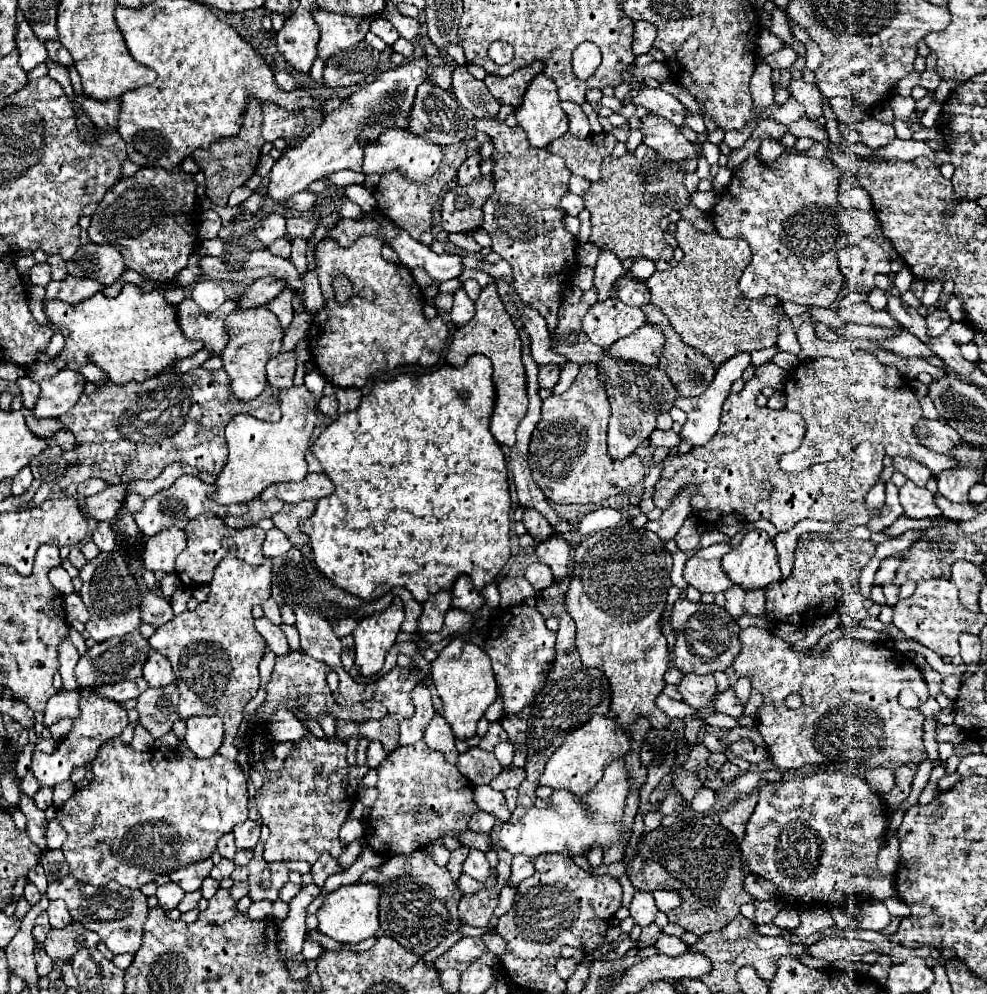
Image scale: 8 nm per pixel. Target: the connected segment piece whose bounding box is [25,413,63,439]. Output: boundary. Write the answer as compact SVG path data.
M27 413L25 423L29 427L31 433L35 433L41 439L51 439L53 433L57 433L61 427L61 423L57 423L57 419L37 419L33 413Z

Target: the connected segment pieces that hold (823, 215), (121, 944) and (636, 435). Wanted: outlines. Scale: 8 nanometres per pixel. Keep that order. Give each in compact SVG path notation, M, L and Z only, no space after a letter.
M783 153L773 163L763 163L761 155L749 155L731 177L729 187L721 193L717 205L711 209L711 221L719 235L741 237L753 251L753 261L741 275L739 289L745 297L775 295L779 301L793 301L807 307L829 307L843 283L841 269L837 265L837 251L849 235L841 227L841 213L845 207L839 203L839 175L829 159L815 159L807 155Z
M69 873L69 875L49 883L47 897L49 899L63 899L67 903L67 909L69 909L73 921L85 923L85 927L89 927L89 931L95 931L113 955L117 955L117 953L131 953L133 955L141 947L143 923L149 913L147 897L141 891L123 887L117 881L109 881L107 885L99 885L99 887L85 885L85 883L79 883Z
M607 353L601 361L609 387L609 403L611 403L611 419L609 419L609 455L611 459L625 459L649 437L649 433L655 429L655 419L661 411L669 411L673 407L673 401L679 397L673 383L669 383L669 377L663 371L657 371L657 367L645 367L639 363L617 363L615 359L609 359Z

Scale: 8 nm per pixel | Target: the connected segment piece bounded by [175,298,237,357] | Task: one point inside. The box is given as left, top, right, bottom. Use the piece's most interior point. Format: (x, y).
(196, 324)

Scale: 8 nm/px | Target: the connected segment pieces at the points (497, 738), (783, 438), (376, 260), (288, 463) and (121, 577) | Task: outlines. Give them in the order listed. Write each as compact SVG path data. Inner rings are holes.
M493 721L493 723L489 725L487 735L481 739L479 749L483 749L483 751L493 751L493 747L495 747L497 743L501 743L501 741L507 741L507 735L505 735L503 727L499 725L499 721Z
M773 363L757 367L755 377L745 383L743 391L727 397L721 425L713 439L705 447L665 461L661 479L655 485L655 505L659 509L669 507L671 497L677 495L681 487L695 485L699 487L699 493L693 497L693 515L705 523L715 523L723 515L739 513L749 523L769 519L779 531L789 531L801 519L845 521L853 517L853 525L867 525L869 519L879 513L865 507L865 495L883 471L883 447L879 451L871 443L861 443L833 463L813 465L807 471L793 475L781 471L777 461L783 453L801 445L805 423L801 415L787 409L759 409L755 397L763 387L781 389L784 380L785 371Z
M363 235L357 241L353 241L353 245L349 245L349 247L341 247L335 239L325 237L315 247L315 275L319 277L319 285L321 285L325 305L323 305L321 311L317 311L313 315L307 339L309 339L313 365L335 387L359 387L361 389L369 381L369 377L391 371L397 365L405 365L405 363L417 363L417 365L423 365L423 367L431 367L431 365L437 363L437 359L441 357L441 353L447 345L449 333L447 333L447 325L443 323L443 319L435 317L435 319L429 321L429 319L423 317L423 303L425 303L423 291L415 283L411 271L401 263L385 261L381 257L381 247L383 247L383 243L373 235ZM335 273L345 273L353 279L357 295L347 305L339 305L333 299L331 277ZM363 289L371 289L375 293L375 299L373 301L363 299L359 295Z
M305 385L289 387L277 395L279 409L283 411L281 421L267 423L253 419L251 415L237 415L225 427L225 437L229 445L229 457L223 471L215 479L215 491L209 493L221 505L247 503L255 499L261 489L281 483L281 481L301 481L307 475L305 451L313 427L317 423L315 411L317 403Z
M117 551L99 553L93 561L85 563L79 569L79 577L83 581L81 599L87 605L87 611L91 615L91 619L85 625L91 639L101 643L111 637L119 637L139 629L141 595L137 595L137 587L133 587L133 577L129 575L129 571L125 571L125 563L121 563L121 555L117 555Z

